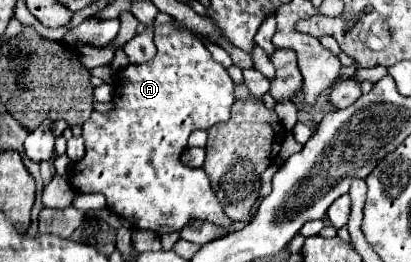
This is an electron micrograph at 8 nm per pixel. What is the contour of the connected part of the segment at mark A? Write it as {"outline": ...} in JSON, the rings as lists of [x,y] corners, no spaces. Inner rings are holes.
{"outline":[[[159,25],[155,27],[155,47],[157,47],[157,53],[151,61],[147,63],[141,63],[141,65],[127,65],[123,71],[119,71],[115,77],[115,97],[113,97],[113,103],[115,103],[115,109],[111,113],[101,113],[93,111],[91,117],[83,123],[83,139],[85,139],[85,157],[81,161],[75,161],[69,165],[69,181],[73,185],[75,191],[79,193],[103,193],[105,199],[107,199],[107,207],[113,209],[117,215],[129,219],[133,223],[135,229],[141,229],[141,231],[153,231],[157,235],[163,235],[163,233],[173,233],[173,231],[181,231],[181,227],[189,221],[189,219],[205,219],[205,221],[213,221],[213,223],[231,223],[223,213],[221,213],[221,203],[217,201],[215,193],[211,191],[211,185],[209,185],[209,177],[205,175],[203,169],[195,169],[195,167],[187,167],[179,161],[179,155],[181,151],[187,147],[187,137],[191,131],[195,129],[209,129],[213,127],[215,123],[221,123],[225,119],[229,119],[229,113],[231,113],[231,105],[233,105],[233,81],[231,77],[227,75],[225,67],[219,65],[217,61],[213,61],[211,53],[205,49],[205,45],[201,43],[199,37],[195,37],[191,31],[187,29],[181,29],[177,25]]]}

